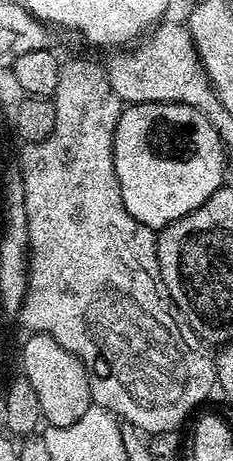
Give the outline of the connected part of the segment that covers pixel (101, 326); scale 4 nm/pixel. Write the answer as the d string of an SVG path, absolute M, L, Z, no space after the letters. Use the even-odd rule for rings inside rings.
M72 58L61 61L58 72L58 88L54 95L56 104L56 123L54 132L41 142L34 142L23 147L18 165L21 170L22 180L25 184L26 220L28 221L28 257L26 259L26 273L28 287L26 288L26 300L22 300L22 312L19 325L25 326L25 331L34 334L54 336L66 352L78 356L88 373L90 380L90 392L95 405L107 410L109 414L115 414L121 423L136 426L145 435L161 434L167 430L176 430L184 422L184 417L195 406L200 406L212 390L217 389L216 359L213 351L197 336L194 328L190 328L188 321L180 315L178 304L172 302L170 292L162 280L162 272L158 268L158 252L156 251L157 231L134 220L130 212L122 204L122 188L118 188L118 176L114 172L114 132L118 128L122 103L120 97L110 86L108 71L103 65L91 62L88 58Z

